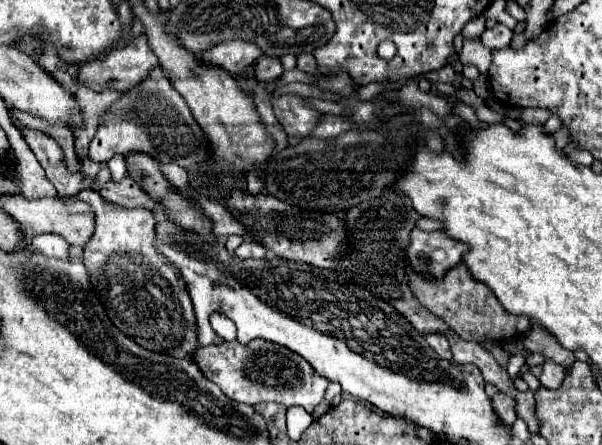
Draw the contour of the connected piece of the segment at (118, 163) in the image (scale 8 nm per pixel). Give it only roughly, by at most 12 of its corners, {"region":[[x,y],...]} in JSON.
{"region":[[122,155],[108,161],[110,179],[120,181],[126,177]]}

